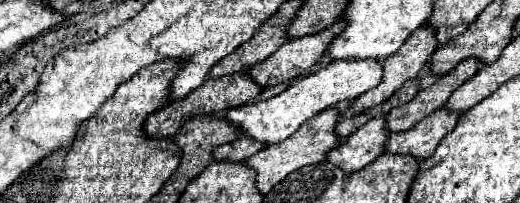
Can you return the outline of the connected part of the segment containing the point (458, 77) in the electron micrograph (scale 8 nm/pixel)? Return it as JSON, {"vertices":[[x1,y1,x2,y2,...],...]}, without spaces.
{"vertices":[[466,59,458,67,454,67,450,73,438,77,438,81,434,85,418,91,418,95,412,101,408,101,402,107,394,107,386,115,386,129,390,133,406,131,406,129,414,127,416,123,420,123,424,117,428,117,430,113,438,111,448,101,452,91,458,85,462,85,464,81,468,81,478,71,478,67,480,67,478,61]]}

